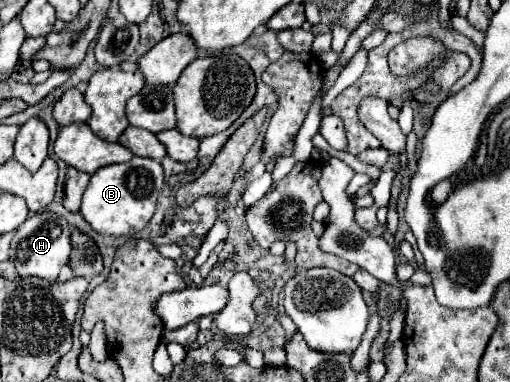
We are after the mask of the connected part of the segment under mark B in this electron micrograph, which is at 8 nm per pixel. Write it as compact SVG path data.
M132 157L132 161L98 169L90 179L88 189L84 191L80 215L100 235L134 235L150 221L156 209L162 181L162 165L146 157Z

